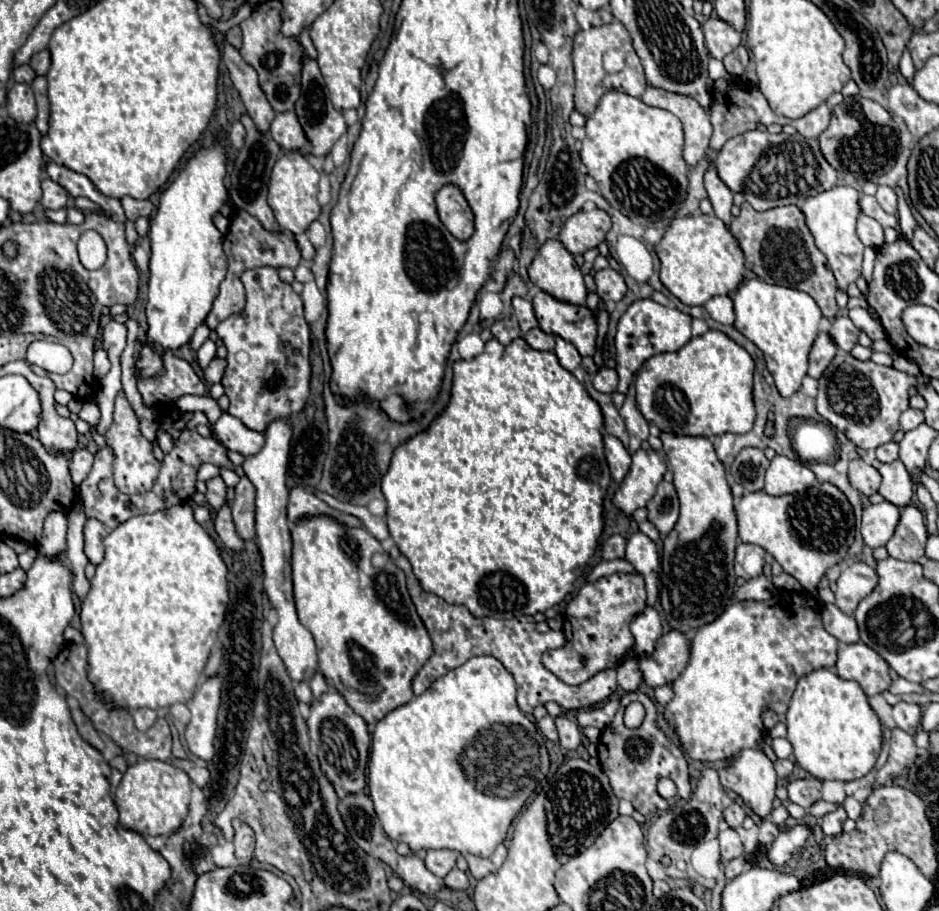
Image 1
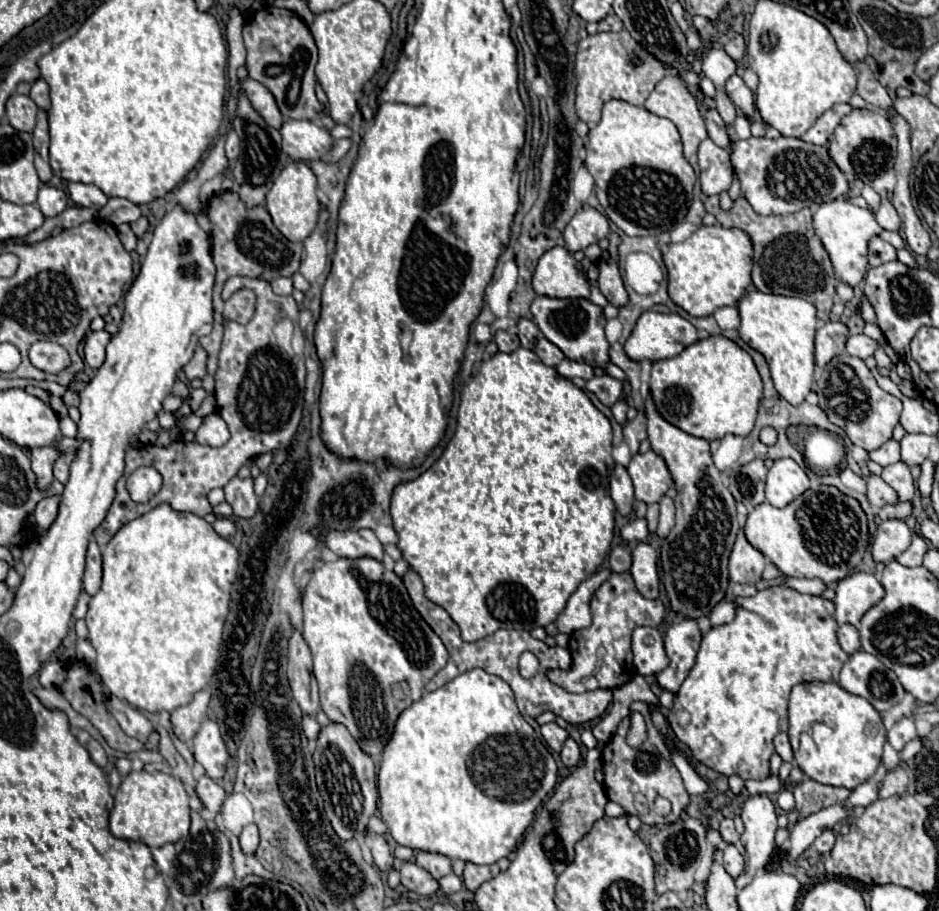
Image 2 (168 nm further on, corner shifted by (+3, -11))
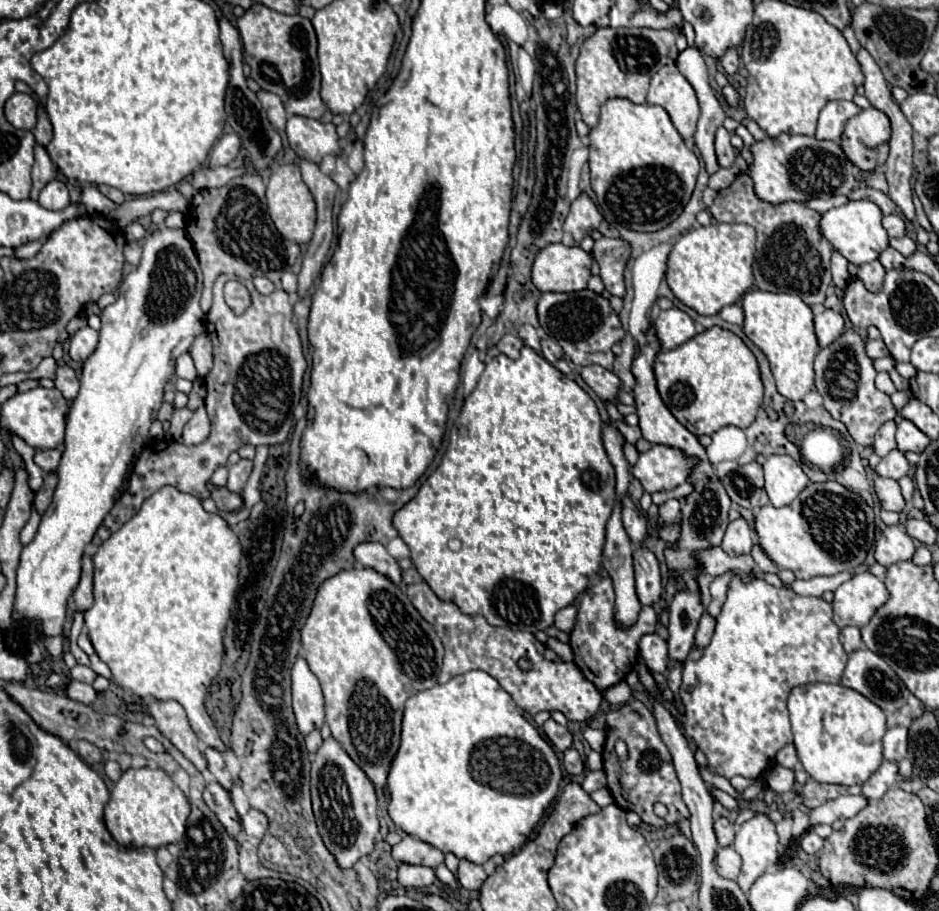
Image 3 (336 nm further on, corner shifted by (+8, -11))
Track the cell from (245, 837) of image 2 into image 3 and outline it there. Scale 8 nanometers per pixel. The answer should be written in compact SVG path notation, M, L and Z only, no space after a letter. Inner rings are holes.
M249 809L247 815L241 817L241 821L243 821L243 831L247 835L255 835L255 837L263 837L267 827L269 827L269 821L267 821L265 813L261 813L257 809Z

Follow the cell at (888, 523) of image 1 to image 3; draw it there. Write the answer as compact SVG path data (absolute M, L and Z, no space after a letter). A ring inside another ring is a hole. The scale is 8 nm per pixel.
M901 525L885 527L875 541L875 559L883 567L889 567L899 561L911 561L915 553L913 539L903 531Z

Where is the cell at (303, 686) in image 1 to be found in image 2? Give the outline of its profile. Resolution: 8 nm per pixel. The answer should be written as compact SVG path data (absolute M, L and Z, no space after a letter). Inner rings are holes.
M304 715L304 717L302 717L302 729L304 729L304 733L306 733L308 739L316 739L316 735L318 735L318 731L320 731L320 725L318 725L318 721L316 721L314 717Z

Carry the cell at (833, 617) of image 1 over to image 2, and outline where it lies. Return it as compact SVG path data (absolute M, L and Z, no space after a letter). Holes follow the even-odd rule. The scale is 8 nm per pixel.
M840 625L838 631L836 631L836 635L838 635L840 647L842 647L848 655L850 655L850 653L856 653L856 651L860 649L860 637L858 637L856 627L852 627L852 625Z

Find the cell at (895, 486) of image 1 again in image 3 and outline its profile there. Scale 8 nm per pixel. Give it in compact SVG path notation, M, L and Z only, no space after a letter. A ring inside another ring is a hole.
M895 449L895 451L889 451L881 461L879 465L875 467L877 475L883 475L883 477L891 477L891 479L901 479L903 475L907 475L909 471L909 461L905 459L905 455Z

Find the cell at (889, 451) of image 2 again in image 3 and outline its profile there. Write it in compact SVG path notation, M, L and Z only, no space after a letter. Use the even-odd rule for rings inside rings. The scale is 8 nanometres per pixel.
M885 421L885 423L881 425L881 429L877 431L873 449L875 449L875 453L877 453L879 457L887 455L891 449L897 447L897 443L895 443L895 429L897 429L897 423L895 423L895 421Z

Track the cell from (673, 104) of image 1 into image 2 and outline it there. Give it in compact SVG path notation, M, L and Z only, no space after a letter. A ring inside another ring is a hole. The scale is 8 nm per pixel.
M666 75L654 87L644 107L658 117L670 119L678 127L684 143L684 157L692 161L696 157L698 145L708 137L708 133L696 99L684 87L684 83L680 83L680 79L672 79L672 75Z

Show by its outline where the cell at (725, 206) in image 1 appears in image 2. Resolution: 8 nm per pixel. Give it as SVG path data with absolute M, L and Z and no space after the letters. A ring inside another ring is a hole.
M710 139L702 141L698 149L698 165L704 195L712 197L730 189L734 175L730 165L730 153L726 149L720 149Z

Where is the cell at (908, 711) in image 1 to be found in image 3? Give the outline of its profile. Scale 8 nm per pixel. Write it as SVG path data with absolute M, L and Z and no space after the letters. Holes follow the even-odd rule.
M891 727L883 737L883 757L887 761L899 763L907 757L907 729L905 727Z

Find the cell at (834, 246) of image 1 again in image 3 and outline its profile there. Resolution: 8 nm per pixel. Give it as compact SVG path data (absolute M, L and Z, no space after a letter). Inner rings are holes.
M849 201L841 207L829 209L827 213L823 213L821 217L821 231L827 237L827 241L843 255L847 257L847 261L851 263L869 263L875 261L879 257L881 251L885 251L889 247L889 237L887 231L881 225L881 209L871 203L871 201Z

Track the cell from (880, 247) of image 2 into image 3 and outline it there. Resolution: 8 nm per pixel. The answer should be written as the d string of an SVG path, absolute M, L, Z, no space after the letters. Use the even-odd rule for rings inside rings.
M887 247L887 251L883 251L883 255L879 255L879 261L883 263L885 269L901 269L905 265L905 257L895 251L893 247Z

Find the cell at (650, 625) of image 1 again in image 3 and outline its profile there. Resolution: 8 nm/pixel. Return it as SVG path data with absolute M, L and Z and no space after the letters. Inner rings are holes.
M657 633L643 635L638 647L641 658L652 673L665 673L667 671L669 653L667 653L665 639L661 639Z

